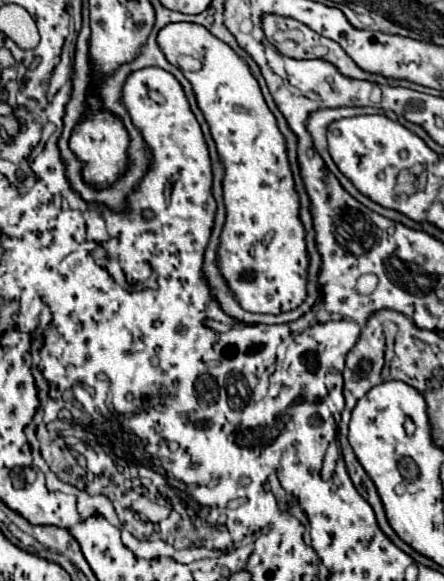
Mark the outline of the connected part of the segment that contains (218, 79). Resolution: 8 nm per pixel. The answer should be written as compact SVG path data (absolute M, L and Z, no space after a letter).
M188 22L168 24L158 32L158 44L168 62L178 66L192 82L198 108L210 126L226 170L222 182L226 224L218 248L218 268L222 276L226 278L240 306L248 312L282 314L294 310L308 296L308 250L304 246L304 224L300 222L300 198L286 154L286 138L278 130L276 118L266 106L256 78L248 70L248 64L228 44L212 36L204 26Z

